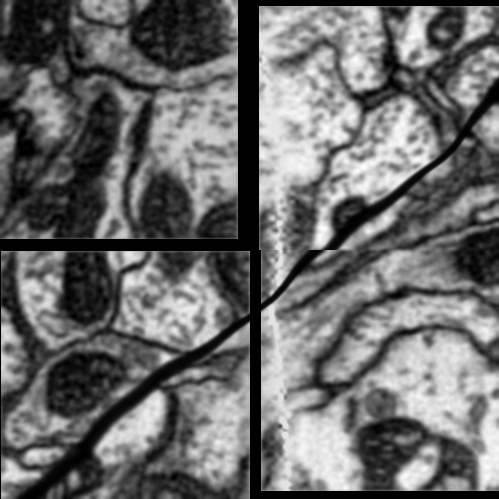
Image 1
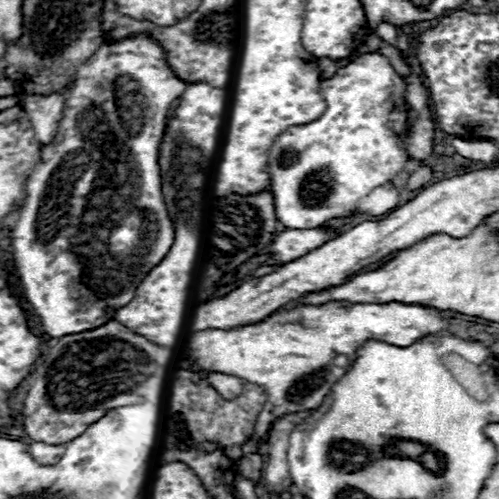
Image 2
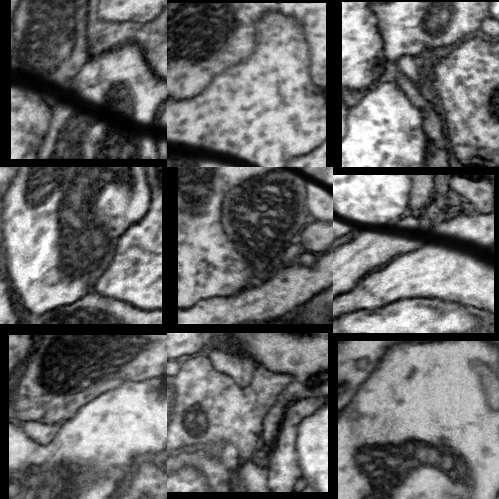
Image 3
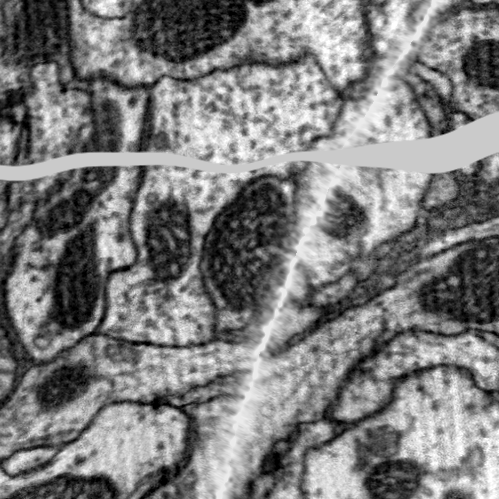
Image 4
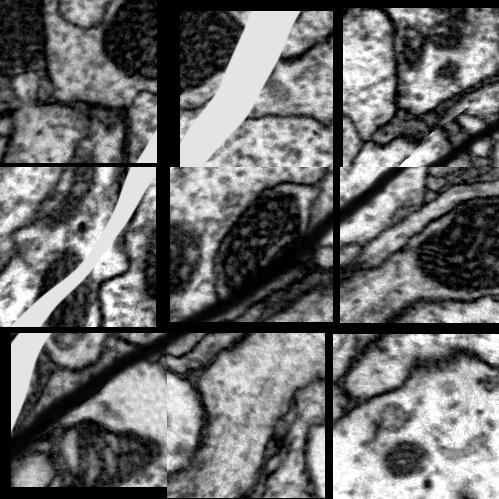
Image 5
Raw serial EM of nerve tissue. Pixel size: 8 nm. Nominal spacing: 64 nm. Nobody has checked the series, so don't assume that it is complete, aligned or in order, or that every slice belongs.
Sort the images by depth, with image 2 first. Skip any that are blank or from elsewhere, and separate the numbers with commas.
2, 3, 1, 4, 5

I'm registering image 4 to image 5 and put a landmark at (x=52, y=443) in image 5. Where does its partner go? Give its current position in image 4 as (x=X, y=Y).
(x=27, y=498)

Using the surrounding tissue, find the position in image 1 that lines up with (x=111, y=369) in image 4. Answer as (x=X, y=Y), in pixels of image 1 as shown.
(x=126, y=372)

